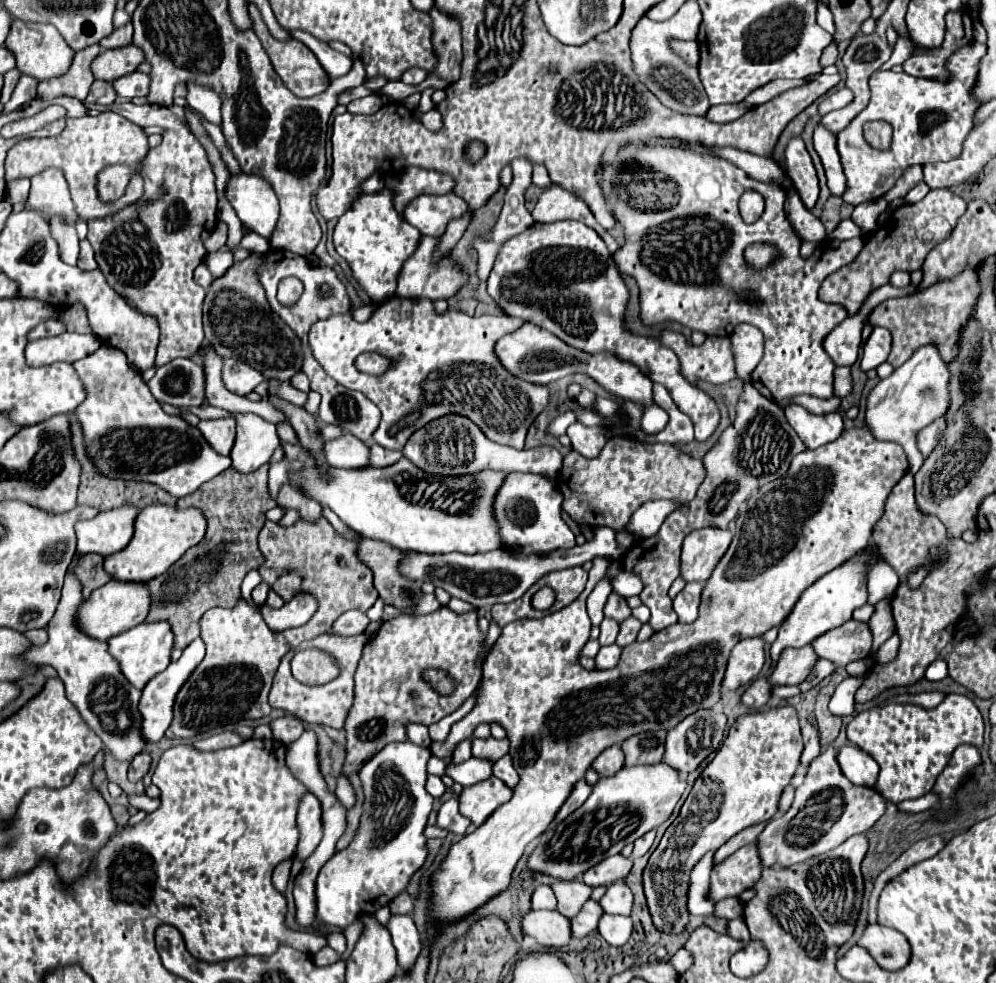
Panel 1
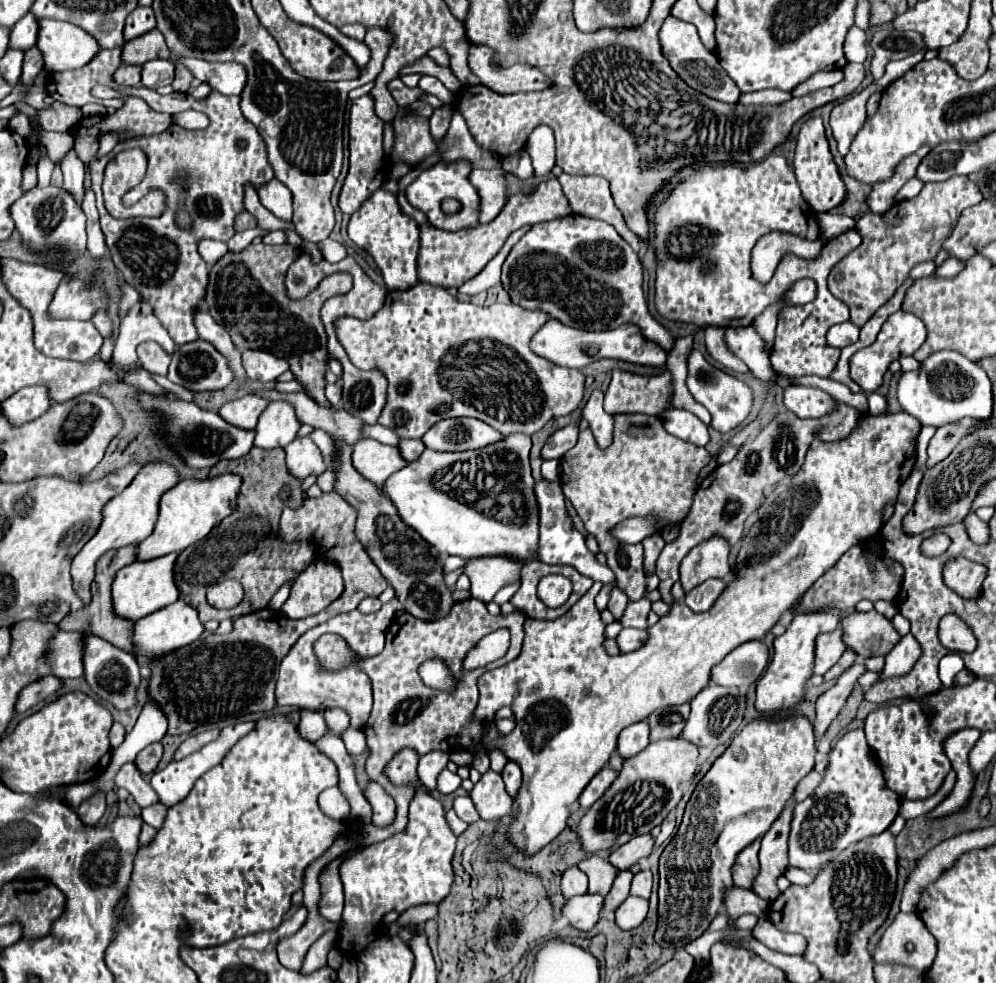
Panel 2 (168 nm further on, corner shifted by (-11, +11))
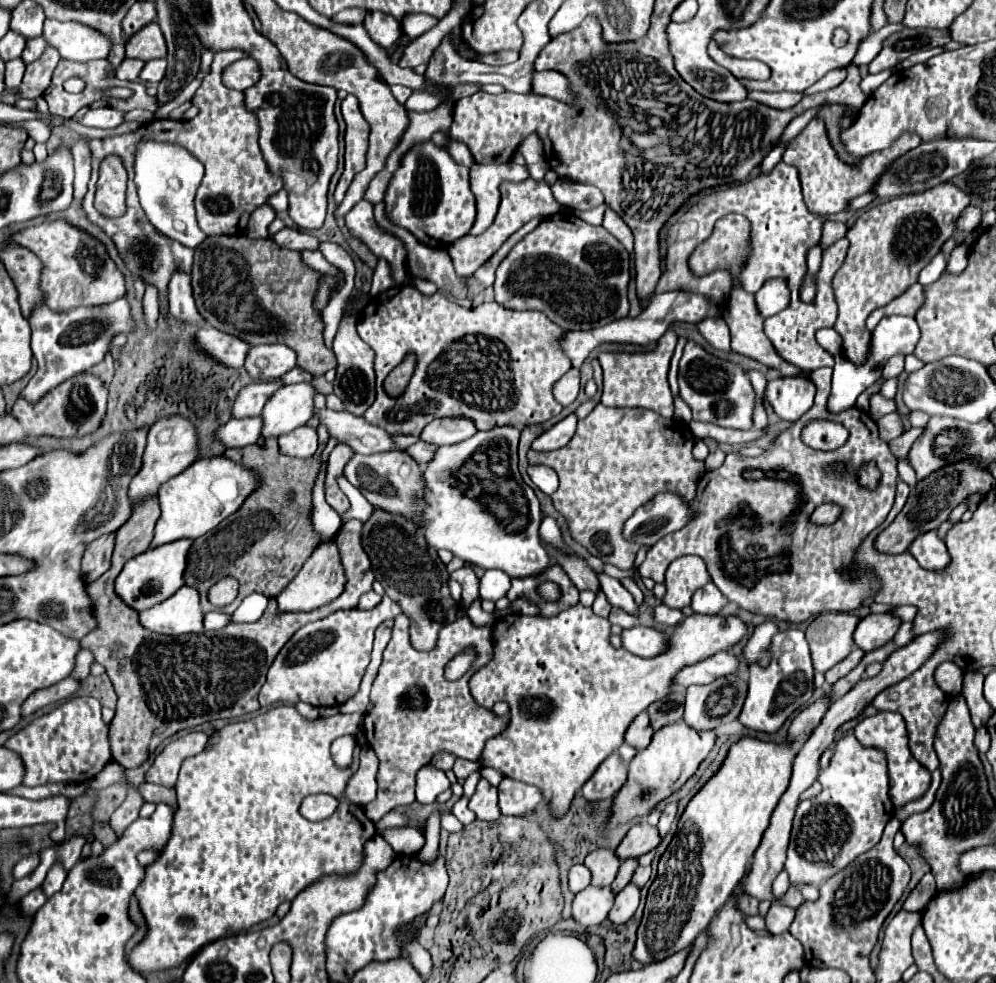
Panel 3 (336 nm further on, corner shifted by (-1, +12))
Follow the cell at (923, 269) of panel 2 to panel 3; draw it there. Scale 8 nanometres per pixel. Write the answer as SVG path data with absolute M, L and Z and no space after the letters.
M938 253L938 255L920 271L918 283L920 283L920 285L928 285L928 283L936 281L936 279L944 273L944 269L946 269L946 257L944 257L942 253Z

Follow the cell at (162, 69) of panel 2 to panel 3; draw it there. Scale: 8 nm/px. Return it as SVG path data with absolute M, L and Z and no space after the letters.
M152 59L152 61L146 61L144 69L140 71L140 79L158 83L164 77L164 73L166 73L166 59Z

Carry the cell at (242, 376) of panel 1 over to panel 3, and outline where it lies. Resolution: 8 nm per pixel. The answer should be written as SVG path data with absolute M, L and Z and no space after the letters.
M258 345L250 347L244 369L256 381L278 379L296 367L296 355L286 345Z

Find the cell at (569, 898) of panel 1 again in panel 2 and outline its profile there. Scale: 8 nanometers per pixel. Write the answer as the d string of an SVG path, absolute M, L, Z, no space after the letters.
M590 856L590 858L582 860L578 864L578 868L588 874L588 882L590 882L588 894L606 896L614 884L614 878L618 876L618 870L600 856Z

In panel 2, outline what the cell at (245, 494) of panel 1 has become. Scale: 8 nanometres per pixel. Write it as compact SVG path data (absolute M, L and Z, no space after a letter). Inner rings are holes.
M252 448L246 456L236 460L218 462L210 476L234 472L242 476L242 488L238 496L238 508L232 516L224 518L202 542L196 542L194 546L188 546L184 552L180 552L174 574L176 584L180 588L180 598L184 602L190 602L202 622L208 620L224 620L230 616L242 616L250 612L258 612L268 606L270 598L286 584L298 578L300 572L306 570L306 566L316 558L316 546L310 542L284 542L278 538L278 522L282 514L282 500L278 498L278 492L282 486L290 486L292 496L288 500L290 508L298 508L304 502L302 492L302 480L294 478L286 470L284 462L284 450L258 450ZM234 578L242 582L244 586L244 600L236 610L216 610L206 602L206 590L212 584L218 584L222 580Z

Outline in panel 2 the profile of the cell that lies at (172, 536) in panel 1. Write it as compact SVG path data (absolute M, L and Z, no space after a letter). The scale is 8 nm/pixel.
M220 474L204 480L180 480L162 496L156 528L144 542L138 544L138 560L152 560L170 552L182 552L190 544L208 536L216 524L234 512L240 484L242 478L238 478L238 474Z

